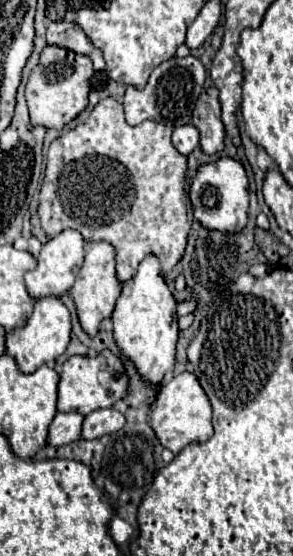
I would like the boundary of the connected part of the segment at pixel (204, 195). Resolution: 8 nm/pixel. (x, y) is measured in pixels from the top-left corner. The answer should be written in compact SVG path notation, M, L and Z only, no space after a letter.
M222 157L214 163L202 165L190 187L190 201L194 207L194 217L202 227L216 231L242 231L248 223L248 175L242 163Z

